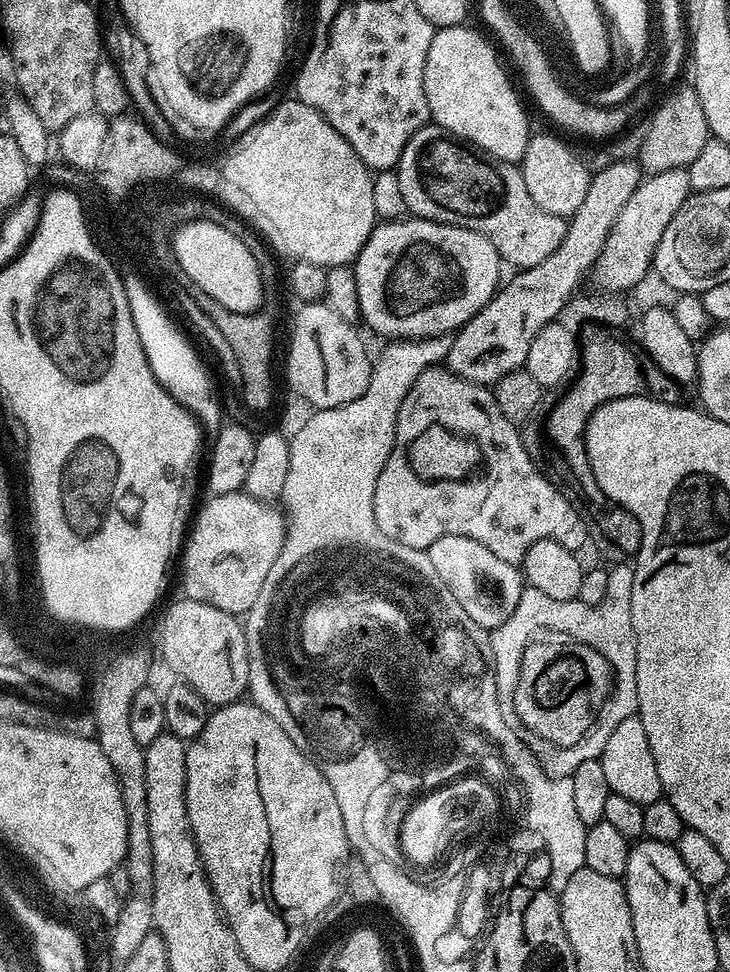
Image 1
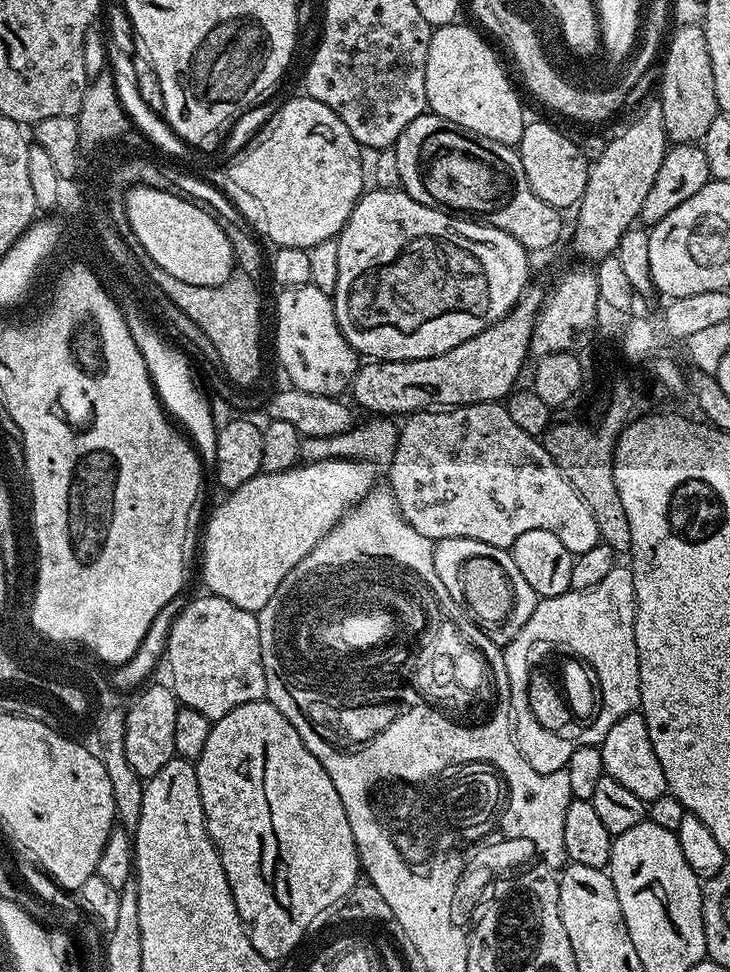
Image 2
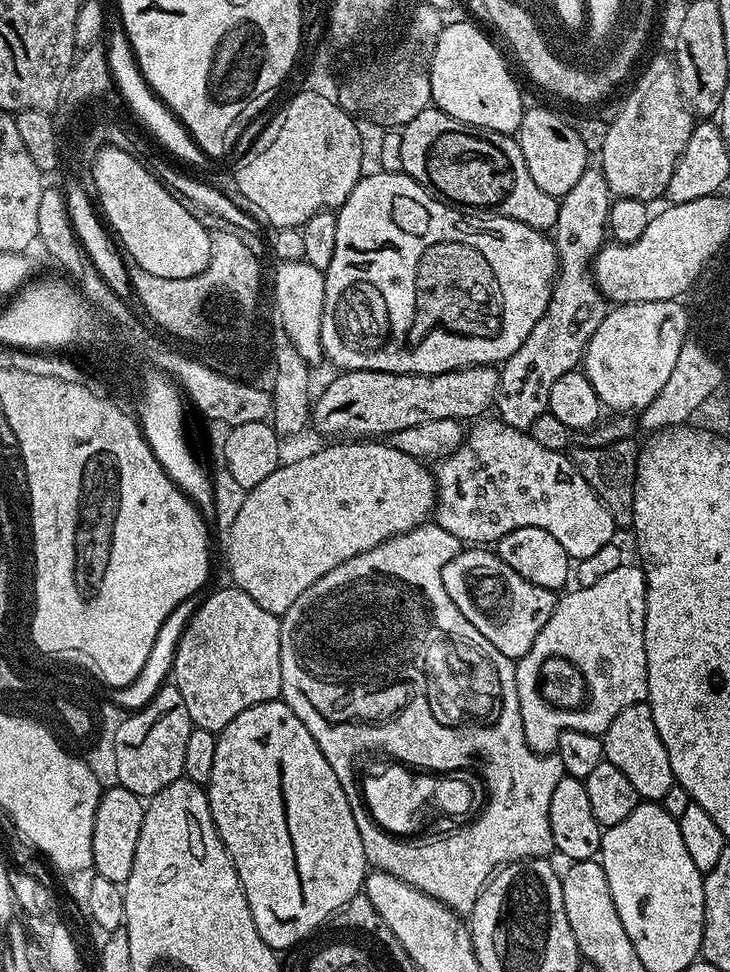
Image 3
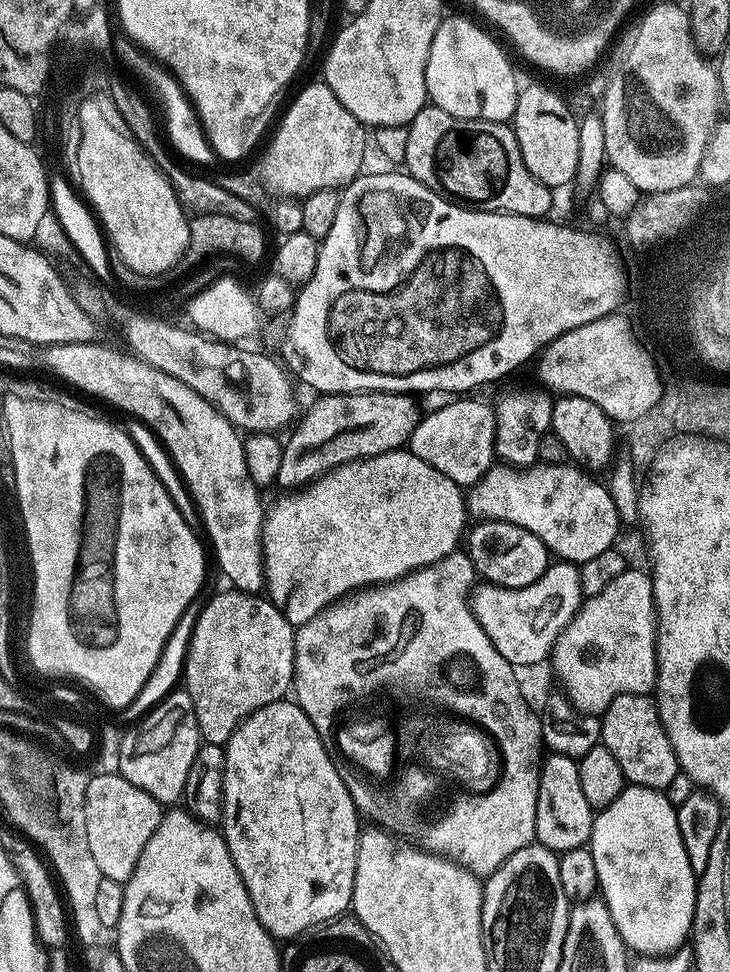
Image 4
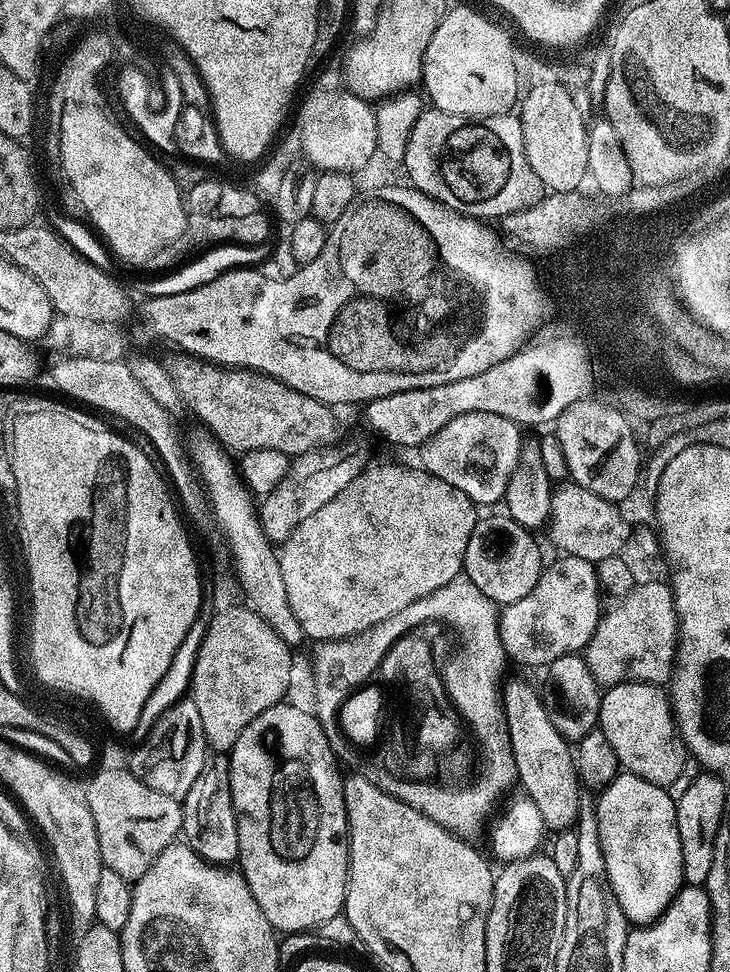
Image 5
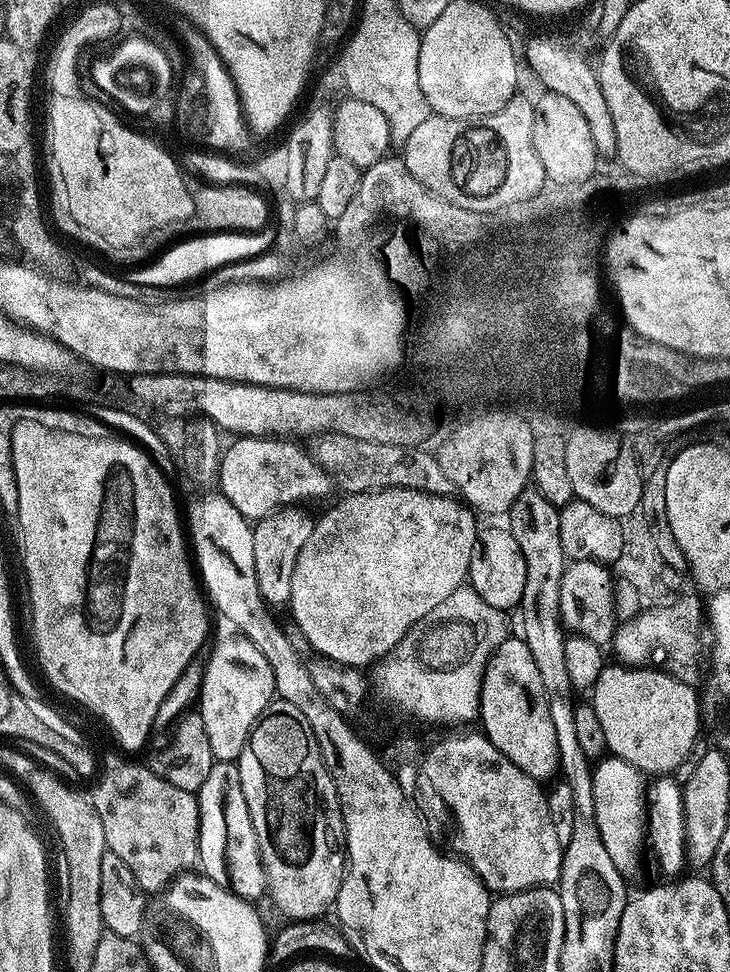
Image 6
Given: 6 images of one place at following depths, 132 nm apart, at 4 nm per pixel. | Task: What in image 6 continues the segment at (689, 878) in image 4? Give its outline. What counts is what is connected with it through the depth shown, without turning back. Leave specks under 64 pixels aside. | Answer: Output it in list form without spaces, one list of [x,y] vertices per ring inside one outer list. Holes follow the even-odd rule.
[[[605,758],[593,767],[592,785],[594,786],[594,814],[598,818],[598,830],[606,851],[614,858],[614,866],[619,872],[631,874],[640,864],[640,847],[646,844],[646,825],[640,821],[640,812],[646,807],[646,776],[634,766],[615,758]]]

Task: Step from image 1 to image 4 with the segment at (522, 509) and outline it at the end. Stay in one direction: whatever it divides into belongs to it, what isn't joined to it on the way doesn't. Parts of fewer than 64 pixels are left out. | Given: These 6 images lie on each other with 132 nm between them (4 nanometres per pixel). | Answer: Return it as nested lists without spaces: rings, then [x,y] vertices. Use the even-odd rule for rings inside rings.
[[[496,462],[476,484],[467,489],[466,507],[477,521],[501,520],[530,530],[530,534],[538,537],[553,557],[579,566],[602,554],[602,550],[613,547],[616,537],[622,531],[622,521],[614,506],[614,498],[610,498],[607,487],[601,481],[599,484],[592,476],[595,475],[571,463],[537,462],[531,466],[520,467]]]

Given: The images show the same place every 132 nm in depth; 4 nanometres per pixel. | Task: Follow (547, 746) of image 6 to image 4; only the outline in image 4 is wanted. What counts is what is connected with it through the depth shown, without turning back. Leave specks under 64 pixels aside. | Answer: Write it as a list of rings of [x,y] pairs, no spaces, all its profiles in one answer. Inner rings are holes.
[[[549,755],[540,769],[540,785],[538,786],[538,806],[536,807],[535,843],[563,854],[583,848],[592,839],[592,821],[594,810],[590,802],[586,802],[582,786],[578,779],[578,763],[568,756]]]

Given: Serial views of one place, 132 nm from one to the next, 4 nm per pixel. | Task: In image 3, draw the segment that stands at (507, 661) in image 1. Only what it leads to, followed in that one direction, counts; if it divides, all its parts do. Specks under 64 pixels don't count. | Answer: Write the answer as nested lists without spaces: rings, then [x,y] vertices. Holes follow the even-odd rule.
[[[619,565],[618,570],[610,570],[610,574],[598,578],[594,586],[585,588],[573,587],[573,592],[565,591],[556,601],[554,614],[550,614],[550,622],[538,630],[538,638],[534,638],[534,646],[526,650],[521,660],[515,661],[516,685],[518,686],[518,710],[522,714],[522,732],[532,752],[537,754],[555,753],[558,738],[564,732],[584,732],[588,736],[603,737],[604,732],[622,714],[626,706],[643,704],[648,698],[648,671],[646,670],[646,638],[644,623],[646,622],[646,586],[643,567]],[[548,652],[564,652],[564,656],[572,656],[584,672],[588,672],[588,684],[592,684],[592,704],[588,704],[588,712],[577,713],[576,716],[560,716],[560,712],[548,712],[544,704],[540,704],[540,696],[536,690],[536,668]]]

